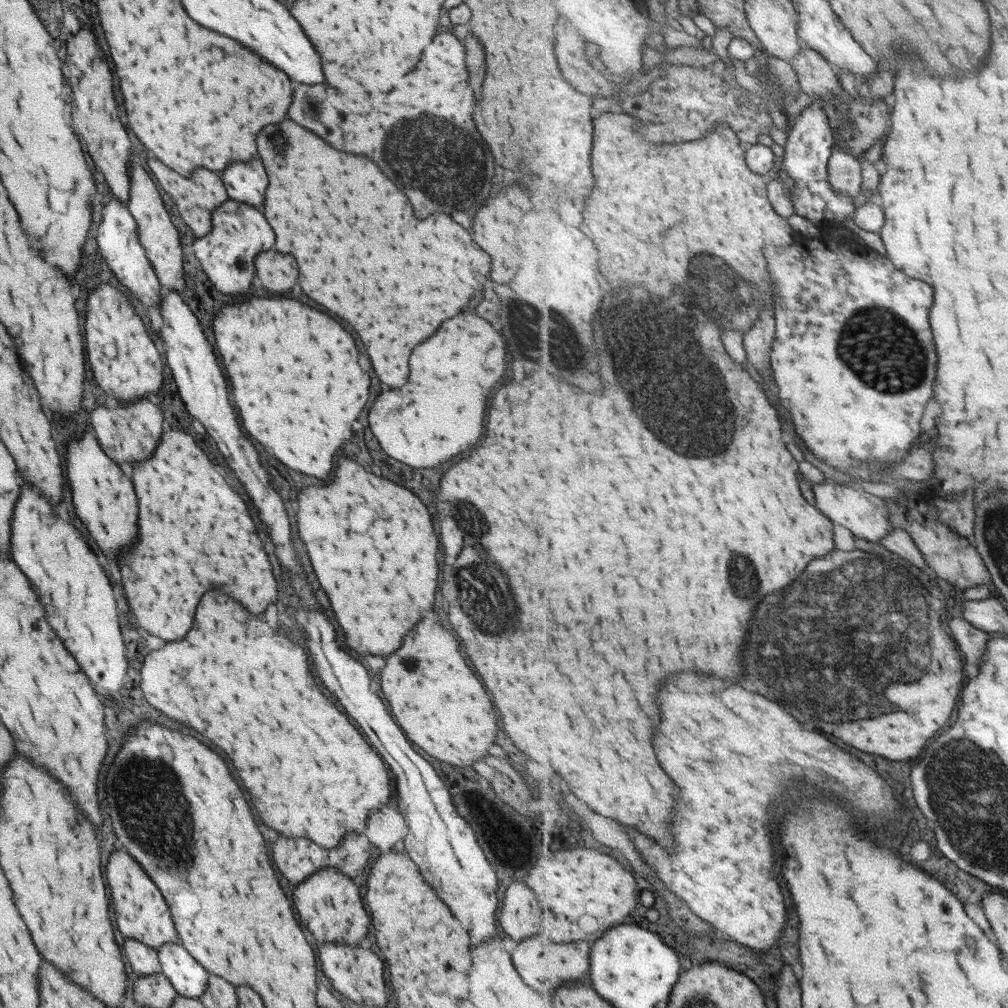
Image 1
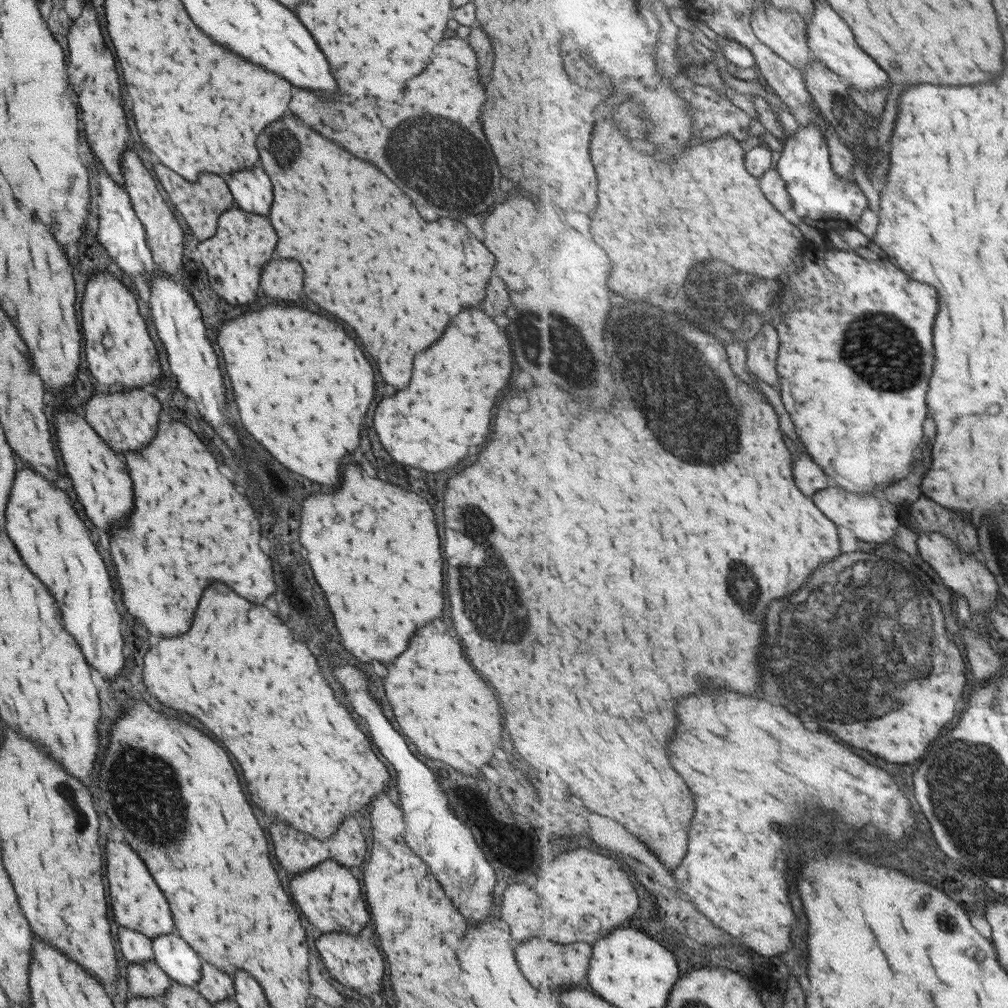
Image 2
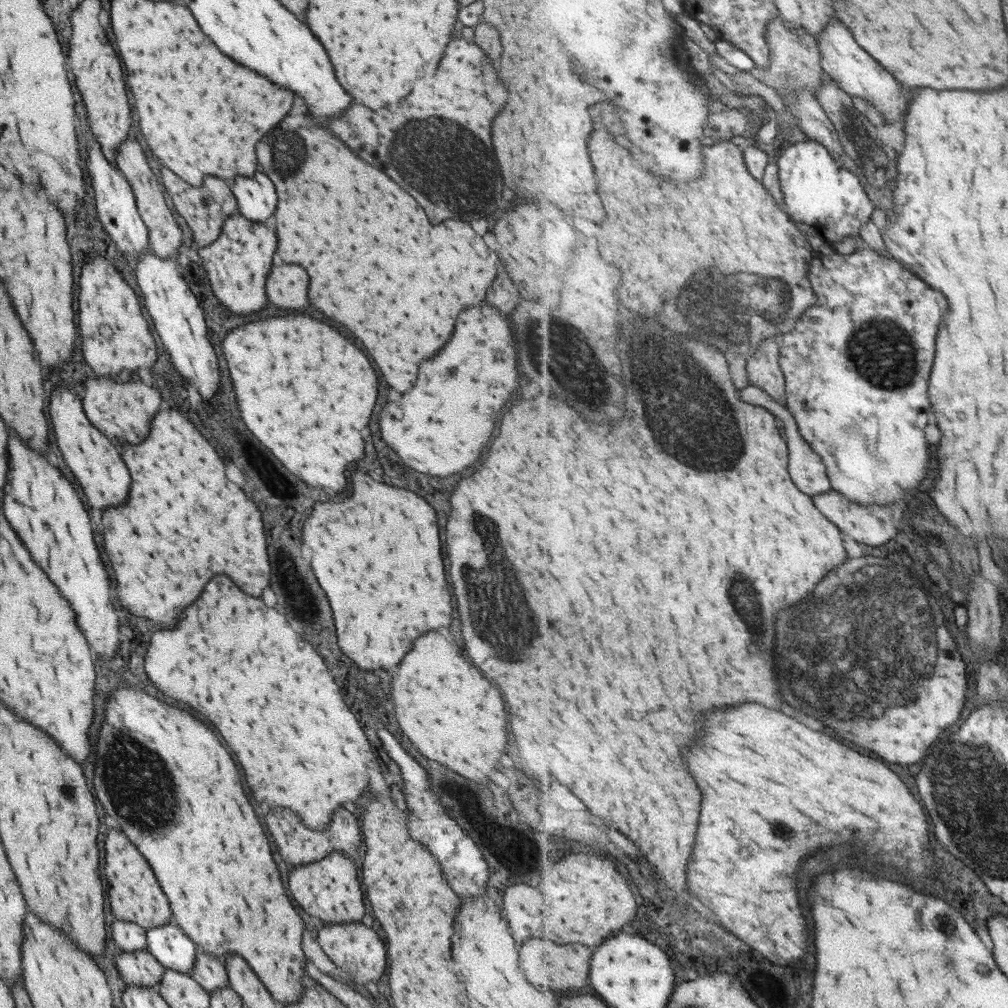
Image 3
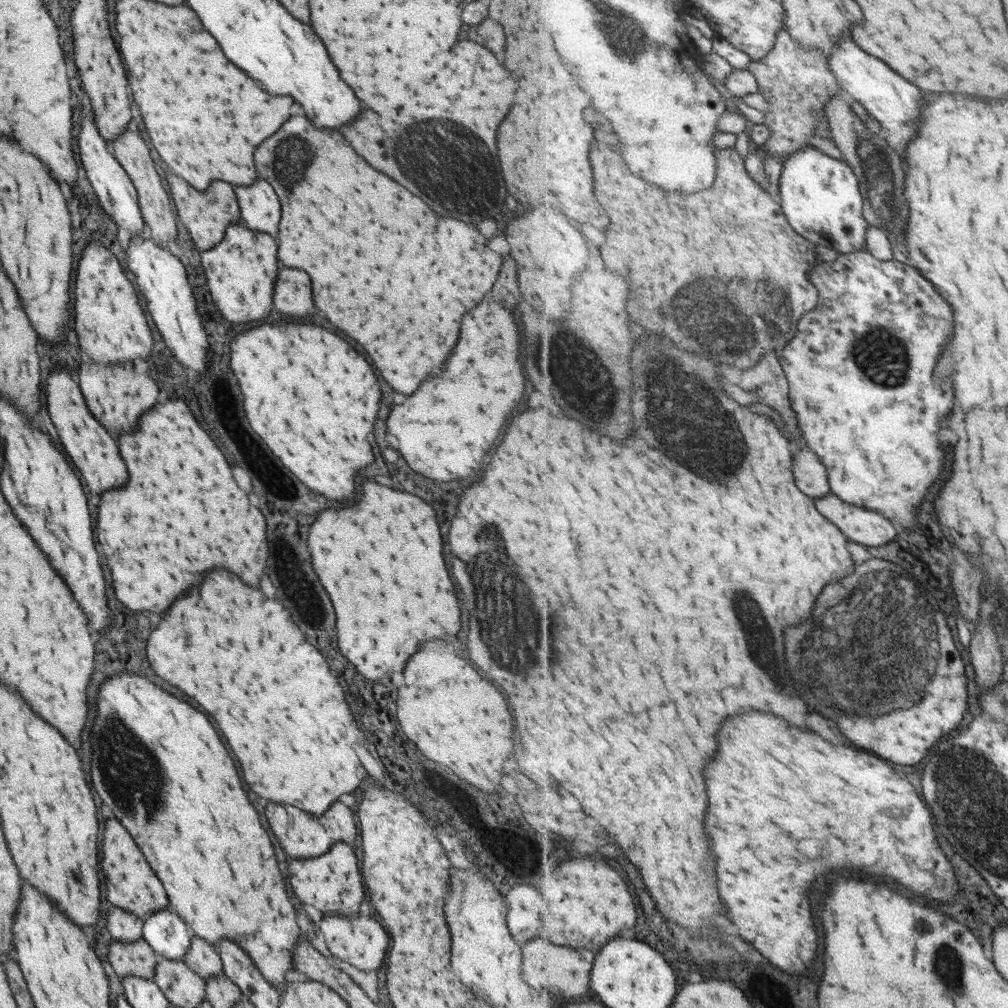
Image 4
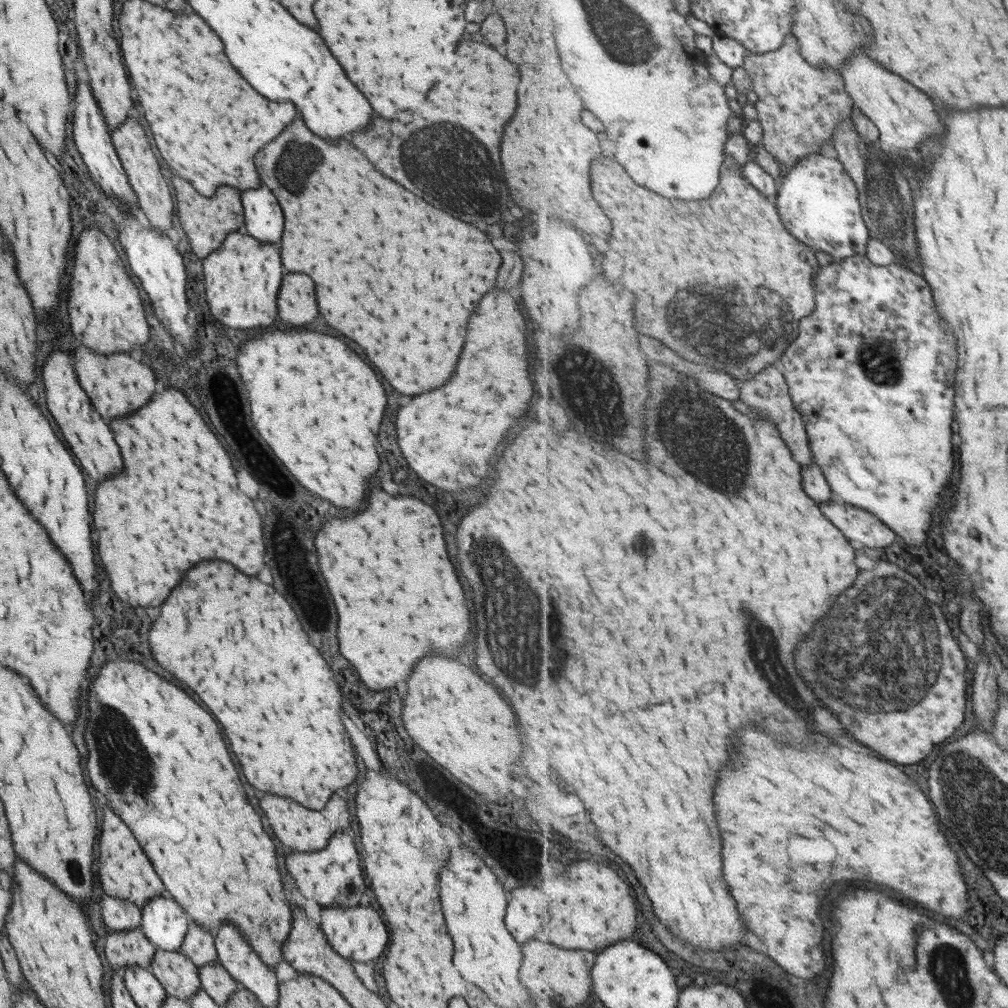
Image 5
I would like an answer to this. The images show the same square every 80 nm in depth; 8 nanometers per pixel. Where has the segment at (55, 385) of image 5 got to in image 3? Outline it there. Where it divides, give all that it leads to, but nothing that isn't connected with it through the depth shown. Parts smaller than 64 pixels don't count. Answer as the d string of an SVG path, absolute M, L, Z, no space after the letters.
M57 386L52 391L47 414L51 419L55 444L57 444L65 466L77 480L81 492L85 494L85 502L93 510L103 510L107 506L119 506L127 498L127 488L129 488L127 468L121 462L117 450L111 446L111 442L87 420L80 396L77 390L67 388L67 386Z

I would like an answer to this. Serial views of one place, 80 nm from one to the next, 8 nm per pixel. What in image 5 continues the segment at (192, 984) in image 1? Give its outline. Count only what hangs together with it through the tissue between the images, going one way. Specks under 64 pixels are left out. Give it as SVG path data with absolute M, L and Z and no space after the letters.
M164 891L146 900L140 911L143 936L156 948L178 952L190 923L180 905Z

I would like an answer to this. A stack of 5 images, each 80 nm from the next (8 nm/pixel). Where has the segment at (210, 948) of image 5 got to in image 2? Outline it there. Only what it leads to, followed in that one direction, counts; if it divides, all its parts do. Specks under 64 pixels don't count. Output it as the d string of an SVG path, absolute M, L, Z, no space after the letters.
M200 961L201 976L199 982L196 983L195 990L213 1006L220 1000L226 998L234 998L234 988L232 978L223 971L218 970L212 964Z

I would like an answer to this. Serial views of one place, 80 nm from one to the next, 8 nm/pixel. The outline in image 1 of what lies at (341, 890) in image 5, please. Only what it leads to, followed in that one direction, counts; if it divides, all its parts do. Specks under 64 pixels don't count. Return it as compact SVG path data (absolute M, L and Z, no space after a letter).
M332 866L319 868L293 890L293 906L311 936L325 944L359 944L365 937L369 917L361 905L358 884Z

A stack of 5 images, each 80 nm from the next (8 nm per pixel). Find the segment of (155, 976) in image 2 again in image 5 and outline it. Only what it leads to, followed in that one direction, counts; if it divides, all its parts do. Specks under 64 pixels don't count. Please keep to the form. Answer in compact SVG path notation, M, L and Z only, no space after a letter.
M140 927L121 932L108 930L103 946L105 958L112 970L123 970L126 964L147 968L156 949L154 944L143 936Z

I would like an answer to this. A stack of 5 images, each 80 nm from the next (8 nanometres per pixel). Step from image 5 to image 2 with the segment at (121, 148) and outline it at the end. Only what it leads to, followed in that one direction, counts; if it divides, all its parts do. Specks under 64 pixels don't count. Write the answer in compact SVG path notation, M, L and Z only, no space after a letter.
M132 148L122 153L120 169L122 170L121 176L124 179L124 188L128 194L132 211L142 224L145 242L150 250L154 265L166 276L177 274L181 267L181 252L183 252L181 245L183 233L181 232L181 227L177 225L171 210L169 210L167 204L165 204L163 198L159 195L151 174L145 170L141 160L137 158Z

